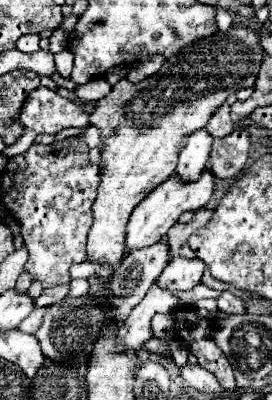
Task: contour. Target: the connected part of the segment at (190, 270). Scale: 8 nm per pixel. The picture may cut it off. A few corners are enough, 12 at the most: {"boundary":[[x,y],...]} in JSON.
{"boundary":[[174,257],[158,277],[168,291],[190,291],[202,279],[200,259]]}

